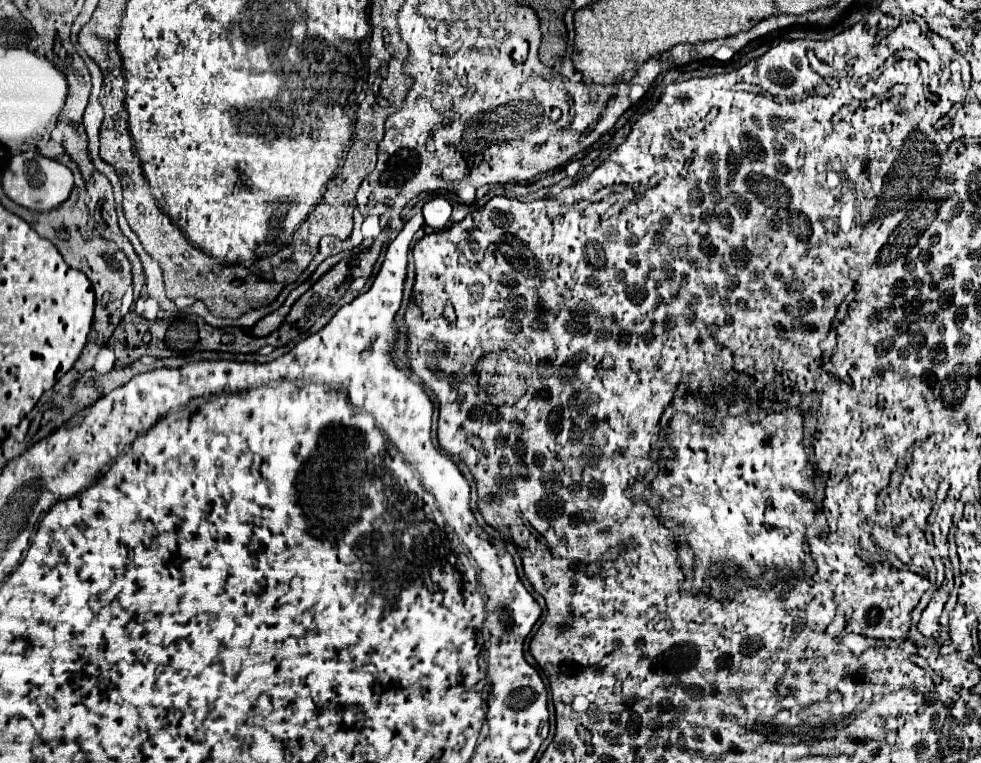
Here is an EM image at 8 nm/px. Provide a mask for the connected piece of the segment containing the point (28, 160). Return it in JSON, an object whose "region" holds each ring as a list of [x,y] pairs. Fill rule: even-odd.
{"region":[[[19,151],[11,157],[9,165],[5,167],[1,183],[7,197],[15,203],[33,211],[51,211],[69,197],[73,189],[73,175],[63,163],[55,159],[47,159],[35,151]]]}

